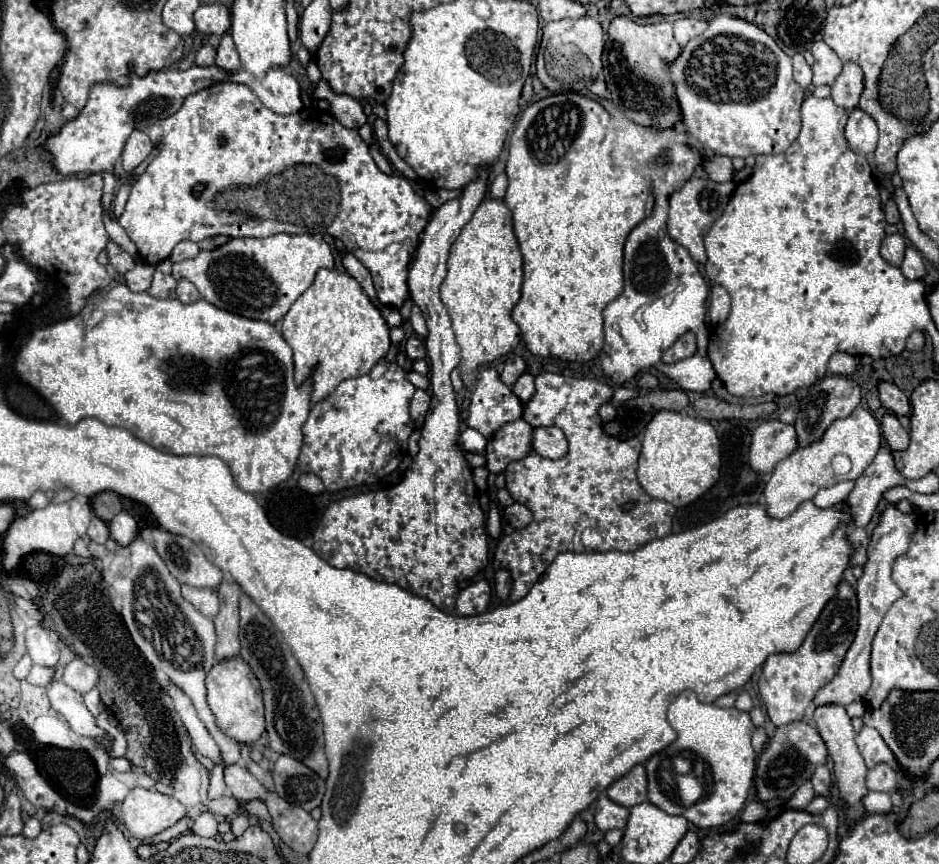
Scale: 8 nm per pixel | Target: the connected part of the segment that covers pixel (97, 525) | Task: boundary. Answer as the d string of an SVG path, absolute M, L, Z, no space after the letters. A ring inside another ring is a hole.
M96 515L92 517L90 521L90 527L88 527L88 537L96 543L106 543L108 541L108 527L102 519L98 519Z

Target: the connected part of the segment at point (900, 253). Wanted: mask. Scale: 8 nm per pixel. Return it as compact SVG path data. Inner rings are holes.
M888 235L884 241L882 241L882 257L890 263L890 265L900 265L902 259L904 259L904 251L906 251L906 239L902 235Z

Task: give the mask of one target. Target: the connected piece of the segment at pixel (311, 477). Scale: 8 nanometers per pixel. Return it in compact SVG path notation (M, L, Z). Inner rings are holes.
M304 473L298 481L298 485L308 493L324 493L324 483L314 473Z

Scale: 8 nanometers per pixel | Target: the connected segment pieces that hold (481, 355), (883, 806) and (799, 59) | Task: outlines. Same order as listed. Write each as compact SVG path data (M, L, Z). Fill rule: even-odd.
M488 197L454 241L448 275L440 287L440 297L452 319L454 337L460 347L462 369L474 371L518 345L520 329L512 319L512 309L520 299L520 289L522 255L512 231L512 213L504 201Z
M870 791L862 797L862 805L868 813L886 813L886 811L890 811L892 801L890 801L888 793L872 793Z
M802 53L794 55L794 79L798 85L802 85L804 89L812 83L812 69L808 67L808 63L804 61Z

